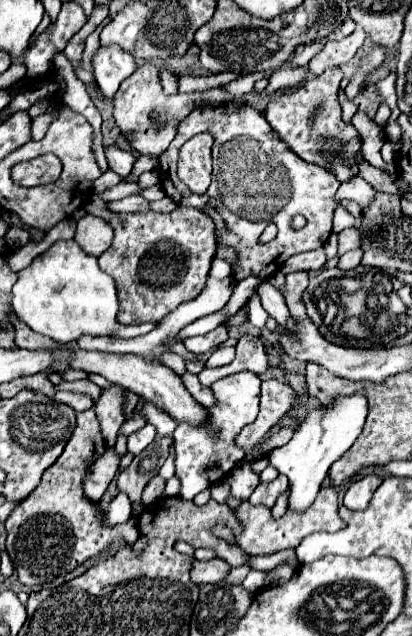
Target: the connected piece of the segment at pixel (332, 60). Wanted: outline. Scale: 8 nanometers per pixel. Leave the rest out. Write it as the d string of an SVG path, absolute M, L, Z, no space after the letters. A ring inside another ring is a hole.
M355 28L355 32L351 36L345 36L343 40L327 42L325 48L309 62L309 70L315 76L319 76L327 68L337 68L337 66L347 64L357 54L357 50L363 46L365 38L367 38L367 34L361 28Z

